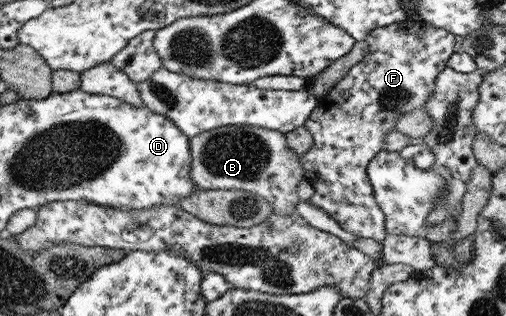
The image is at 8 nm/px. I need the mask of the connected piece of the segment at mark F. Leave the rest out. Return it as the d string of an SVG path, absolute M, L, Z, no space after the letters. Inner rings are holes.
M408 18L389 26L373 29L366 36L369 52L352 66L335 86L317 101L304 127L312 134L313 146L300 155L304 178L313 186L315 193L310 200L317 208L331 215L343 230L361 238L374 238L382 243L388 235L385 215L373 194L367 176L369 161L383 150L384 138L395 130L398 120L418 108L423 108L434 89L436 78L447 67L449 57L455 52L455 35L444 28L437 28L423 20Z

